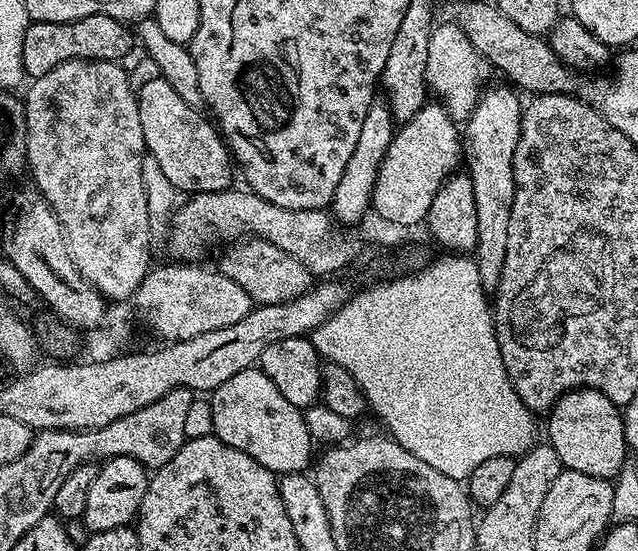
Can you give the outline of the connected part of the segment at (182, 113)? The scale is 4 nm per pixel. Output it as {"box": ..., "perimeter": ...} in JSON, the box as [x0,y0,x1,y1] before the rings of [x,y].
{"box":[136,76,235,196],"perimeter":[[[153,76],[150,82],[145,82],[136,91],[137,103],[139,104],[139,124],[143,124],[143,140],[145,141],[145,148],[148,157],[151,159],[155,165],[161,169],[161,174],[174,186],[177,190],[186,190],[184,193],[186,195],[192,196],[195,194],[210,194],[211,192],[219,192],[220,190],[230,189],[234,185],[233,182],[233,170],[235,174],[235,166],[231,161],[231,151],[225,144],[225,139],[221,137],[216,125],[208,117],[204,118],[200,113],[202,112],[196,106],[188,106],[185,101],[179,96],[179,92],[175,92],[175,88],[171,88],[171,84],[167,84],[167,80],[160,76]]]}

